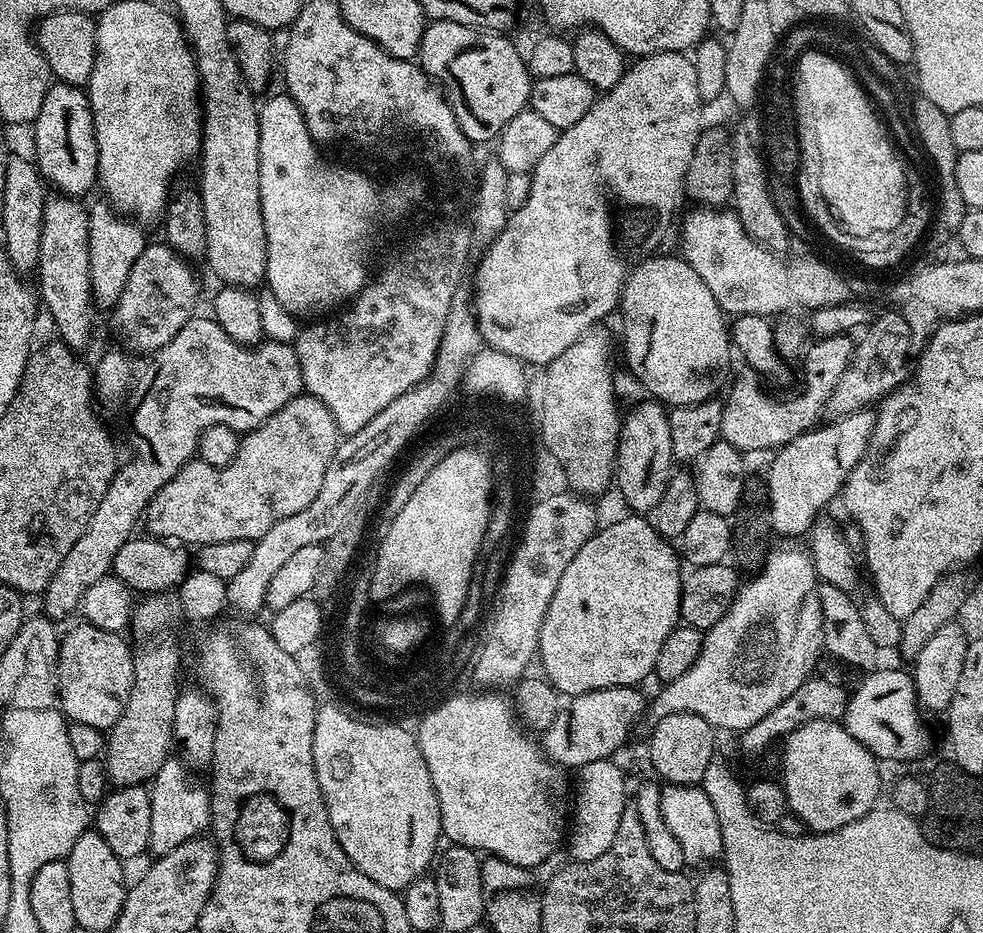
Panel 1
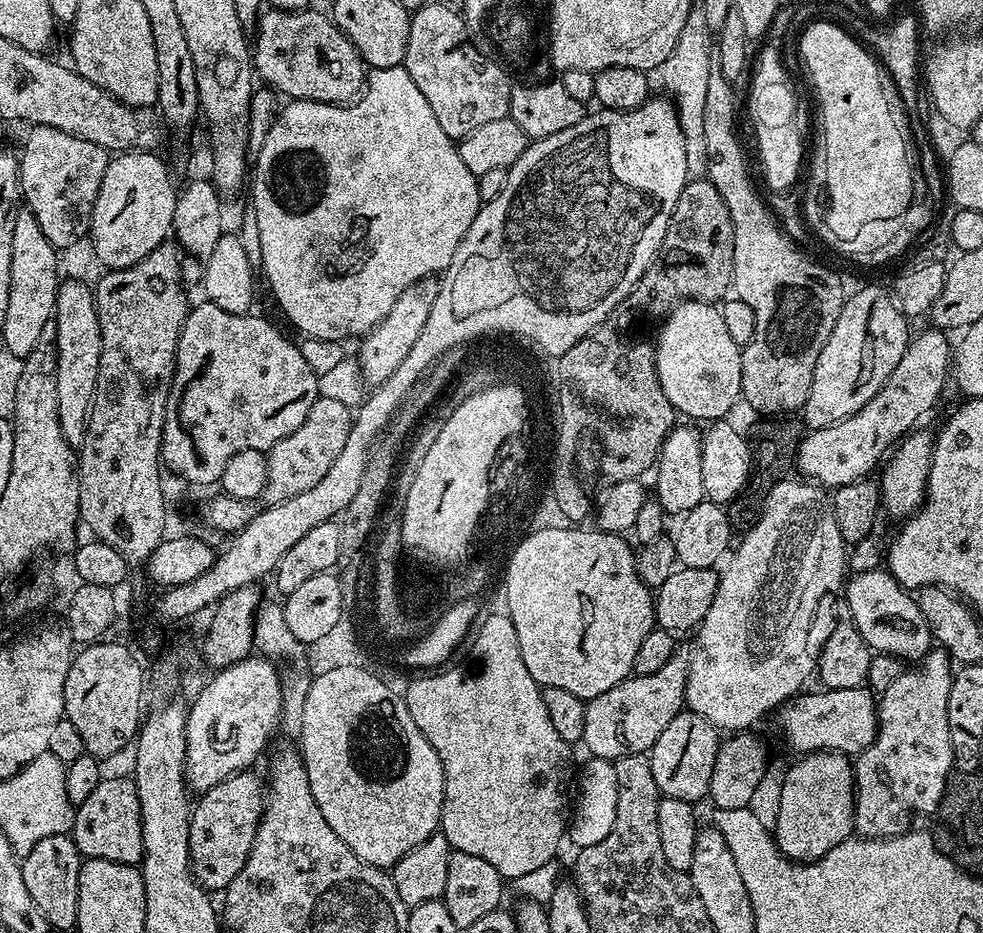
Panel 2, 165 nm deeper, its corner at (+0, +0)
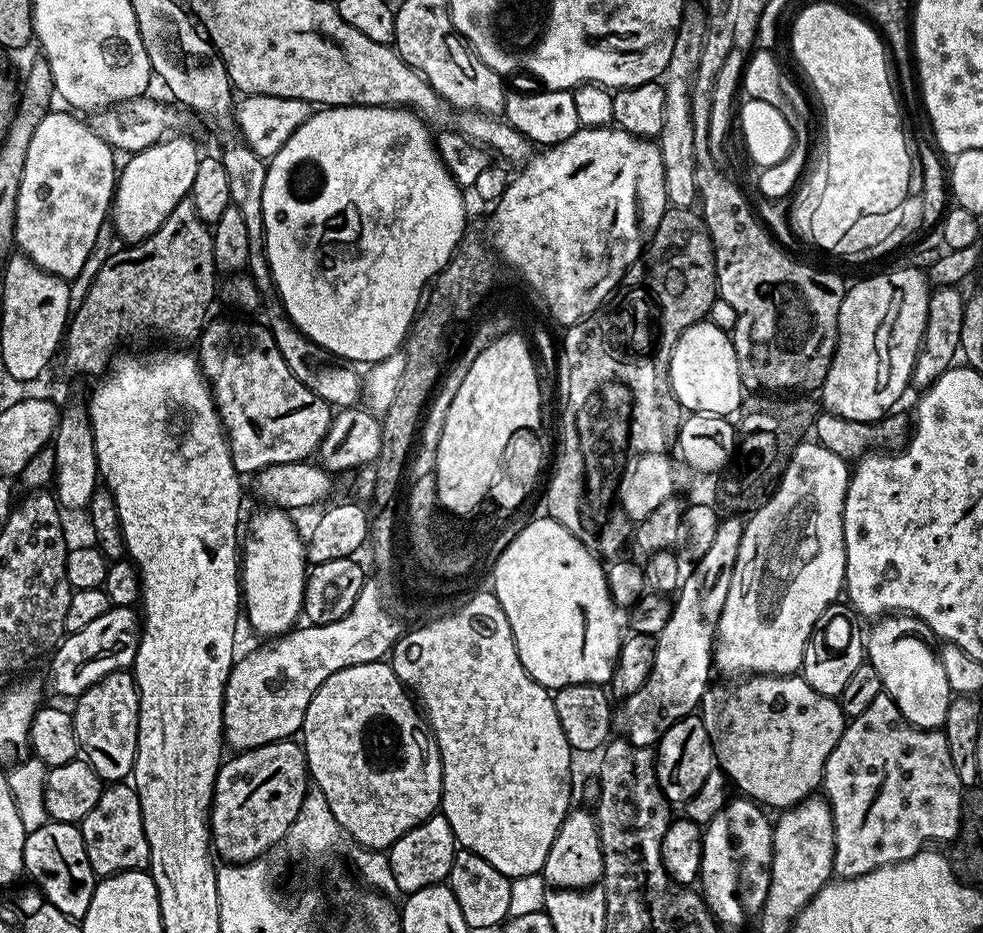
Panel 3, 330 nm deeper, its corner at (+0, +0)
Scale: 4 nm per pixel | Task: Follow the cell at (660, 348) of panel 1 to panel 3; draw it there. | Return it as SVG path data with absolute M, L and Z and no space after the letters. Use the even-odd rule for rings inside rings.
M701 322L690 326L682 334L682 338L678 338L678 342L674 346L674 354L670 358L668 373L672 392L676 395L676 400L685 413L707 412L709 416L731 417L732 412L739 413L741 411L742 397L745 395L746 389L744 381L740 379L740 367L732 345L732 337L727 331L711 322Z

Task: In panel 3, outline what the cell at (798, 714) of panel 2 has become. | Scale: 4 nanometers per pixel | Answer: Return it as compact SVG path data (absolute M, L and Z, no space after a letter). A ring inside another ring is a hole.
M752 674L747 678L741 679L737 684L740 684L737 688L709 687L702 701L702 719L706 730L710 734L710 742L716 755L719 771L723 772L731 783L733 780L744 791L741 793L747 799L755 800L757 804L765 809L773 810L772 808L776 808L775 810L783 810L793 808L796 804L801 804L808 796L813 795L823 785L826 758L830 758L830 750L834 750L834 746L838 746L838 738L842 738L842 734L844 733L846 723L844 711L840 709L839 703L833 697L818 694L818 690L814 690L814 686L806 683L803 675L800 674L790 676L757 676Z

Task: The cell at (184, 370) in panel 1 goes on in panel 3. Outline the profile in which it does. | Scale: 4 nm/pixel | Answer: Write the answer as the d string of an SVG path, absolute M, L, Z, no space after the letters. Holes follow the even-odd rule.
M214 320L205 323L198 337L198 359L204 377L212 385L237 472L255 474L266 466L308 460L328 433L333 405L318 399L314 390L302 386L290 374L286 358L278 354L272 333L263 323Z

